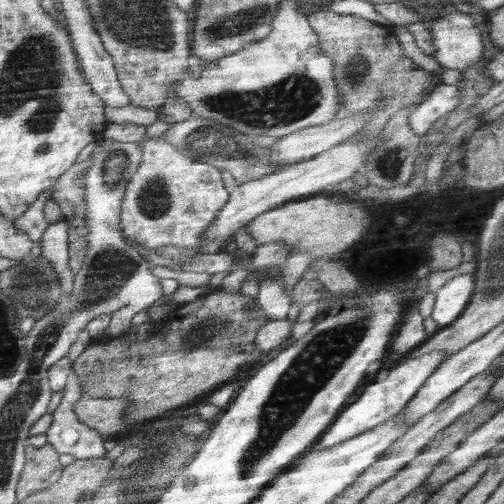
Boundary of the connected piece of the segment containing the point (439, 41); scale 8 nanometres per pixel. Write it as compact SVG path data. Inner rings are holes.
M448 13L432 20L429 28L433 43L436 46L435 55L432 55L439 62L441 67L453 68L464 71L466 68L472 68L474 64L482 62L484 56L484 40L480 34L480 28L474 24L470 13Z

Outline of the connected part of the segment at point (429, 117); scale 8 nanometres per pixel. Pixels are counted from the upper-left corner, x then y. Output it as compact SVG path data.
M442 82L426 100L411 112L408 125L413 133L421 137L431 132L433 125L439 119L446 119L458 106L462 94L457 85L448 85Z

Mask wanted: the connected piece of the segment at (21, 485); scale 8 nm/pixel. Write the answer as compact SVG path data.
M50 443L40 448L27 445L25 463L15 492L16 502L22 502L35 492L54 484L62 474L58 451Z

